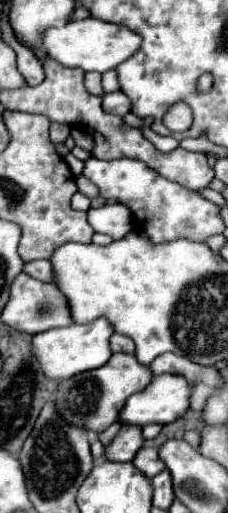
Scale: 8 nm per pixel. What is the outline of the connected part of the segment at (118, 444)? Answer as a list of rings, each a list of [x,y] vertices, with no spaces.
[[[126,425],[116,433],[112,443],[104,449],[104,457],[106,461],[132,461],[142,445],[144,445],[142,429]]]

